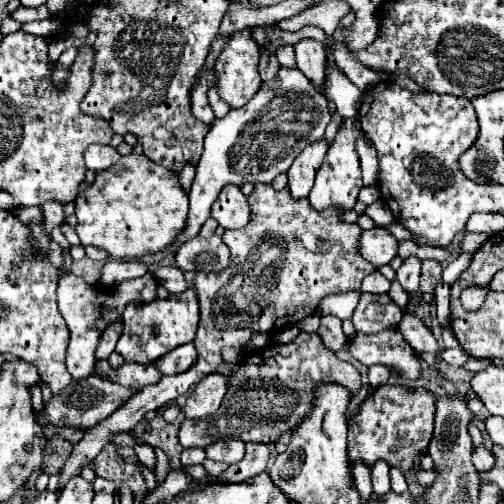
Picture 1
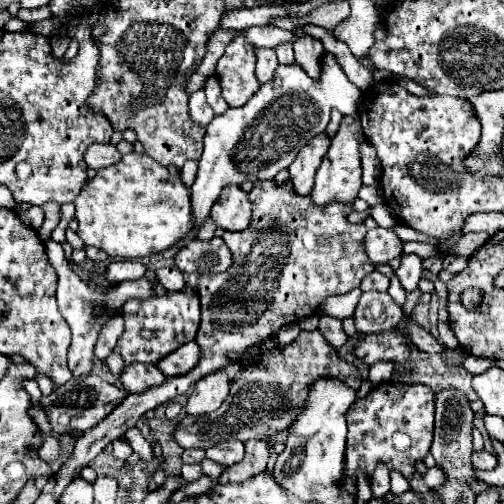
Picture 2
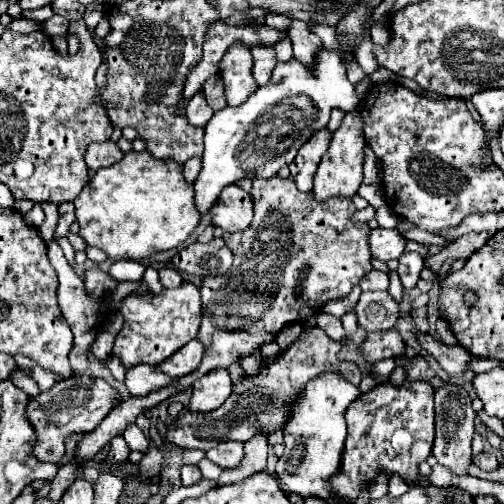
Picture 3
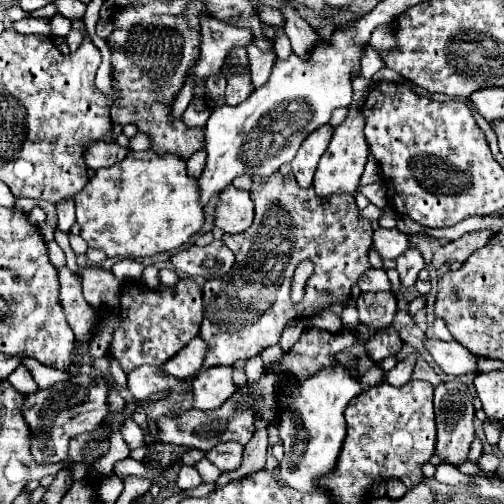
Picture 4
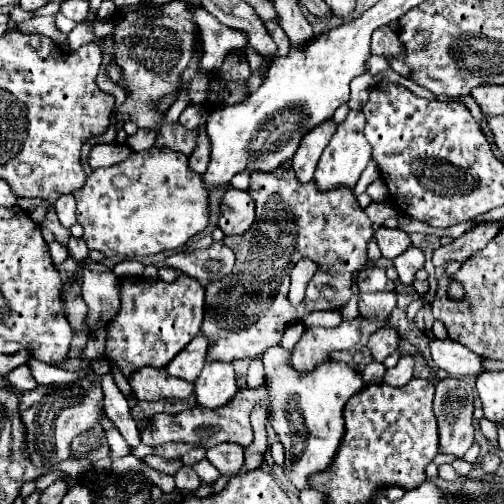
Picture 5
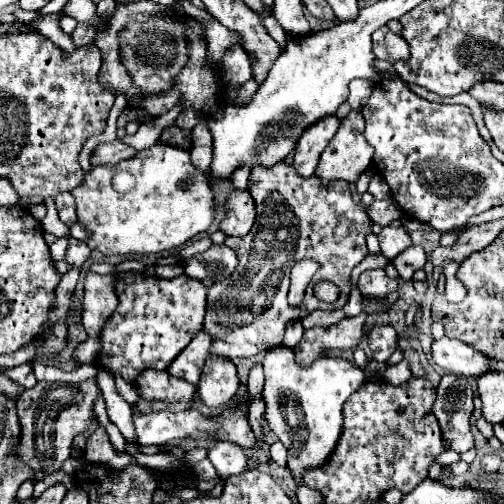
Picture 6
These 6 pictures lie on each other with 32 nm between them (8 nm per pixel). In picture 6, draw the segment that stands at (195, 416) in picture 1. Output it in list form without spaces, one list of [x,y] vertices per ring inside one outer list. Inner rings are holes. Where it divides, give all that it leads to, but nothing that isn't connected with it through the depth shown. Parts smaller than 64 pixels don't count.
[[[206,360],[200,382],[196,386],[198,398],[210,406],[224,406],[238,392],[236,366],[230,360]]]

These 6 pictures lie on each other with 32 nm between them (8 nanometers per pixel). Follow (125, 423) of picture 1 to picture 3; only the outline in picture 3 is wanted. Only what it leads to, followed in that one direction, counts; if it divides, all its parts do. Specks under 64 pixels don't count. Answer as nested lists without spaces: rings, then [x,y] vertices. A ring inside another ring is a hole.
[[[278,176],[268,180],[254,180],[254,186],[250,190],[250,198],[254,202],[254,220],[244,232],[236,234],[224,234],[226,246],[234,254],[234,264],[226,274],[220,276],[204,276],[200,284],[202,294],[202,324],[198,332],[198,340],[204,344],[204,358],[200,366],[182,378],[174,378],[174,382],[166,388],[154,390],[146,396],[130,396],[120,406],[116,406],[90,434],[86,434],[76,448],[76,456],[60,466],[58,474],[52,480],[52,490],[48,496],[52,496],[54,502],[60,500],[60,496],[66,492],[68,484],[76,480],[76,470],[84,466],[84,462],[92,460],[114,436],[120,436],[128,424],[136,422],[136,416],[158,406],[160,402],[166,402],[170,396],[178,392],[186,392],[200,376],[216,370],[216,368],[228,368],[232,362],[238,362],[240,358],[250,356],[256,352],[262,344],[274,342],[278,332],[290,324],[300,322],[312,312],[316,312],[328,298],[340,298],[346,296],[360,280],[372,270],[370,256],[368,256],[368,224],[354,224],[350,222],[350,216],[356,212],[352,200],[328,200],[328,204],[316,204],[312,200],[312,192],[300,192],[292,178],[280,180]],[[308,268],[306,276],[302,276],[302,270]]]

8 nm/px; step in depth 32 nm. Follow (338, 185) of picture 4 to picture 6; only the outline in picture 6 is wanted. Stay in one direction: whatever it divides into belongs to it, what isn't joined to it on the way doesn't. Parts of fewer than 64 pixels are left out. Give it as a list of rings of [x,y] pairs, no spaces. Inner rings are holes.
[[[350,110],[350,114],[340,122],[340,128],[330,140],[330,144],[324,148],[316,168],[316,176],[320,178],[322,186],[328,186],[330,182],[336,182],[336,180],[356,182],[358,176],[370,166],[372,154],[374,154],[372,146],[364,138],[364,116],[358,110]]]

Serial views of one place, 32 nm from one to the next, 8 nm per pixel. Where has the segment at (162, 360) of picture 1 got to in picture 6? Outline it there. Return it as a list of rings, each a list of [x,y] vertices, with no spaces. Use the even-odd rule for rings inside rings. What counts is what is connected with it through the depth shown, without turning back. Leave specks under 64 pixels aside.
[[[200,332],[166,370],[176,378],[184,378],[190,384],[196,384],[196,380],[200,380],[200,368],[204,366],[206,358],[208,358],[208,336]]]

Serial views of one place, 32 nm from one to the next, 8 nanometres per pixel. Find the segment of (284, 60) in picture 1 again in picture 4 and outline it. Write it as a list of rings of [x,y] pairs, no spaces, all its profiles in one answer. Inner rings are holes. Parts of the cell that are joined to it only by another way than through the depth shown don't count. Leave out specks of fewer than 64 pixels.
[[[274,28],[274,30],[278,32],[278,38],[276,38],[276,42],[274,42],[274,50],[276,50],[276,56],[278,56],[280,60],[284,60],[284,58],[288,58],[288,56],[292,54],[290,40],[288,40],[288,36],[282,32],[282,28]]]

